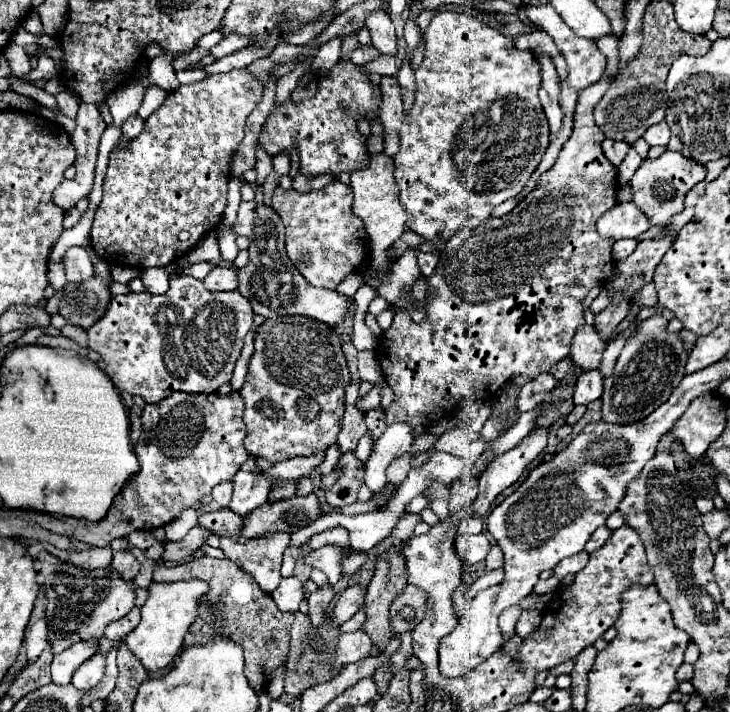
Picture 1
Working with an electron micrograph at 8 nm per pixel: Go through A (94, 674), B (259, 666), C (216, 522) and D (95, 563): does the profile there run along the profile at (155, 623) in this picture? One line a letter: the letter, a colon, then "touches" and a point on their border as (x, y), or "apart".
A: apart
B: touches (186, 579)
C: apart
D: apart

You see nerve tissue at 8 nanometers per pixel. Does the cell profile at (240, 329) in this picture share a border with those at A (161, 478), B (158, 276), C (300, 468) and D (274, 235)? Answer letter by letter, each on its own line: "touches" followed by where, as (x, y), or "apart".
A: touches (182, 392)
B: touches (162, 293)
C: apart
D: touches (247, 300)

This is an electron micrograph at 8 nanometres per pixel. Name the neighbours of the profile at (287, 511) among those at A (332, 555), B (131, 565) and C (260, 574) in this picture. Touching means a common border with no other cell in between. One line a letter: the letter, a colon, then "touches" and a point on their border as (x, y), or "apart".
A: apart
B: apart
C: touches (263, 536)

